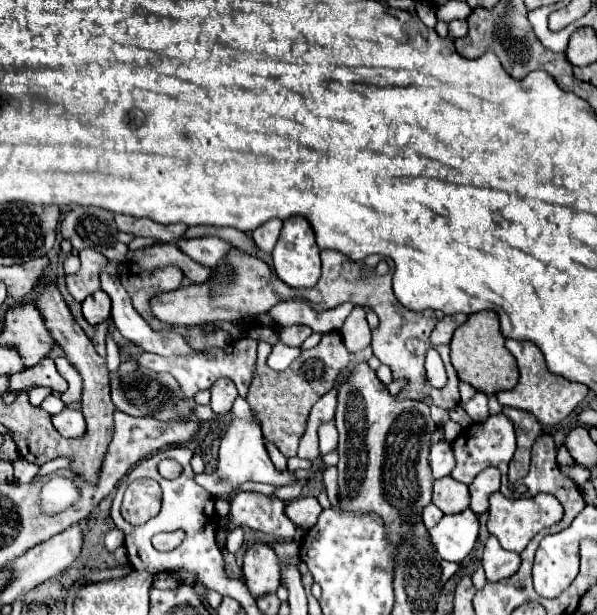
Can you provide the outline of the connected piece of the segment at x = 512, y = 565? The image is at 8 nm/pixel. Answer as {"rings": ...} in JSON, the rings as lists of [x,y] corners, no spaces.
{"rings":[[[490,537],[484,545],[482,567],[486,571],[488,581],[500,581],[512,577],[520,567],[520,555],[514,551],[506,551],[500,547],[496,537]]]}

